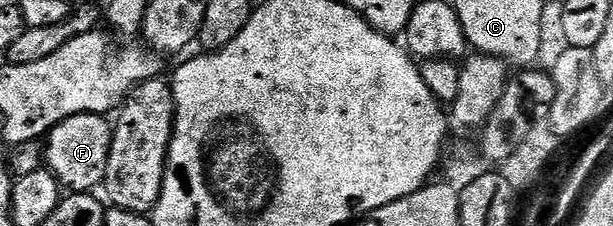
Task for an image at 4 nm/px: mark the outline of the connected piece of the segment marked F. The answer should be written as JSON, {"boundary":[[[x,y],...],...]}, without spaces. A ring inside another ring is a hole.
{"boundary":[[[103,114],[72,115],[50,130],[44,138],[44,165],[70,193],[88,193],[106,180],[110,145],[114,141],[112,125]]]}

